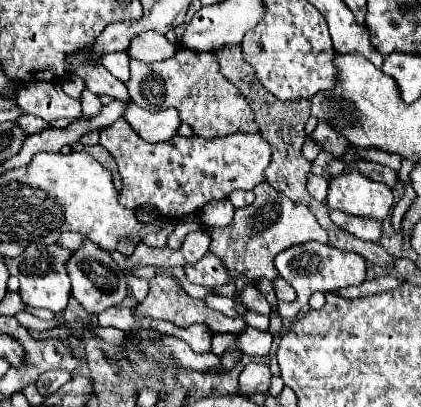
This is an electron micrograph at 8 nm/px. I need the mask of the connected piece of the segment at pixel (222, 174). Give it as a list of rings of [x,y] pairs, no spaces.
[[[119,118],[113,126],[101,130],[99,144],[111,152],[123,178],[123,190],[119,198],[121,204],[127,208],[139,208],[143,204],[149,204],[157,208],[159,216],[173,220],[181,220],[187,214],[197,214],[207,202],[225,200],[233,190],[253,190],[257,184],[263,182],[263,170],[271,162],[271,144],[261,134],[231,134],[215,140],[203,140],[197,136],[173,136],[171,142],[147,144],[145,140],[139,140],[135,132],[131,132],[131,126],[123,118]]]

